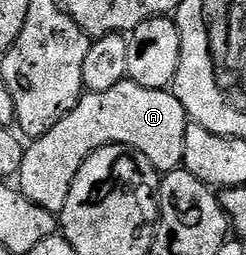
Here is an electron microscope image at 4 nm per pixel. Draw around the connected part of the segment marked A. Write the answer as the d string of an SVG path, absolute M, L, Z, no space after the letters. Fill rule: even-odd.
M127 80L104 92L83 93L76 108L72 108L60 124L48 128L44 136L26 146L17 185L32 204L55 216L61 215L68 192L72 192L72 180L76 180L76 172L84 168L84 160L88 160L92 152L105 146L131 146L144 152L159 172L177 170L182 166L187 125L186 110L169 89L146 88Z

